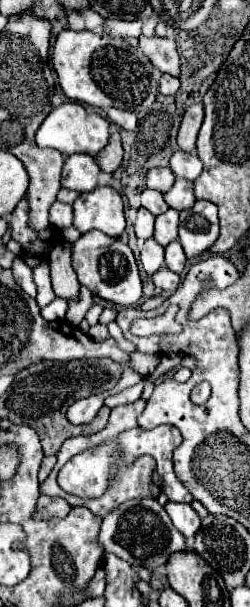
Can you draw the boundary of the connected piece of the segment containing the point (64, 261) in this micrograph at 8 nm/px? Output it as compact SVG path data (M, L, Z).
M66 241L58 243L58 247L54 247L48 255L48 265L50 265L52 287L54 287L56 297L62 297L66 301L78 299L80 283L70 265L70 243Z

